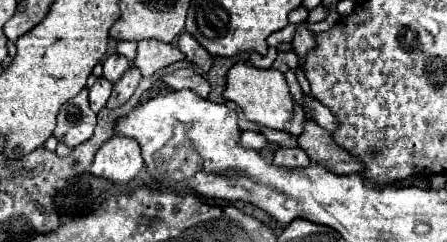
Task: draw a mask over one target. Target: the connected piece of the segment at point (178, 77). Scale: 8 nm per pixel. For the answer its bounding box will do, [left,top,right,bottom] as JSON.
[163,68,209,98]

